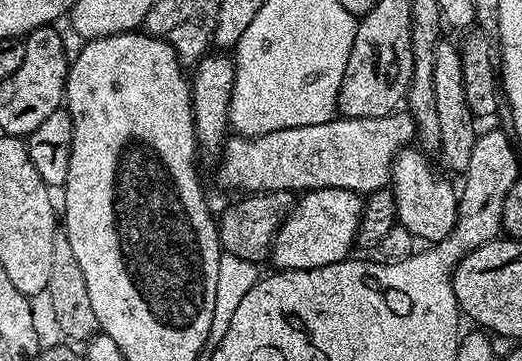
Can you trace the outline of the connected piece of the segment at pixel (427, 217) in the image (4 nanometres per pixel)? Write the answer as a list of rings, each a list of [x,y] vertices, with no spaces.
[[[409,148],[403,149],[392,163],[392,193],[396,207],[397,221],[412,232],[415,239],[423,243],[433,244],[450,235],[455,229],[460,206],[454,203],[454,194],[446,182],[437,182],[430,166]]]

